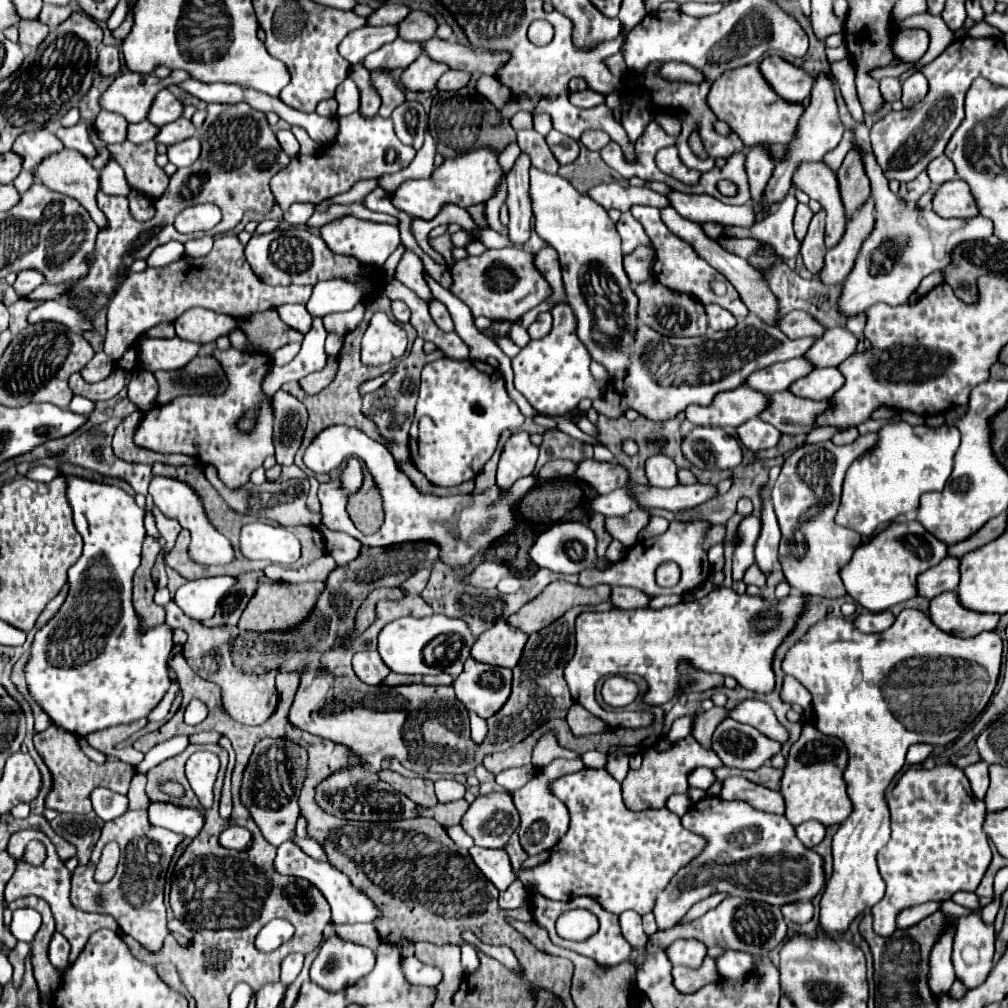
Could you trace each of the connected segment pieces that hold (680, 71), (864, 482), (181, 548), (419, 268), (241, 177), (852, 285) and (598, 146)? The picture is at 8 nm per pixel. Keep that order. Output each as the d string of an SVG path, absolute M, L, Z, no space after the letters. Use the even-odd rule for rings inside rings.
M663 63L659 67L659 77L669 79L669 81L693 81L693 83L701 83L701 73L695 71L691 65L685 63Z
M905 421L885 425L879 431L877 445L855 459L847 469L839 513L835 523L869 537L879 525L895 521L899 515L915 513L919 497L927 491L943 491L945 481L953 471L953 457L961 443L957 427L941 425L931 429L927 425L911 427Z
M181 531L179 539L175 543L175 547L171 549L171 553L167 555L167 565L171 569L175 569L181 577L185 579L199 579L199 577L207 577L207 567L191 563L189 555L187 555L187 545L189 545L189 531Z
M409 249L403 253L403 257L401 257L399 265L397 265L395 279L399 279L409 289L413 289L425 301L429 301L433 297L427 283L425 283L425 279L423 279L423 261L419 259L419 255L415 255Z
M235 103L235 105L207 105L207 117L199 129L199 135L201 135L201 155L199 159L191 165L191 167L185 167L185 169L177 169L175 175L171 175L171 181L169 181L169 187L167 191L155 201L155 215L153 219L149 221L137 221L131 211L129 211L129 201L127 197L111 197L111 195L105 195L99 191L97 195L97 205L99 209L105 213L107 217L107 227L99 229L97 233L97 239L95 239L95 249L87 255L87 265L89 265L89 273L81 279L77 279L73 283L73 287L65 293L65 299L69 301L71 307L75 309L81 309L85 315L89 315L89 309L93 311L101 311L105 309L113 295L115 295L115 289L117 289L117 283L125 277L127 269L133 265L133 261L137 259L147 259L151 255L151 251L167 241L189 241L191 235L181 235L177 229L175 229L175 217L189 205L195 205L195 203L213 203L221 209L223 213L223 219L221 223L217 225L219 227L219 233L225 233L229 229L233 229L245 211L255 211L255 213L269 213L275 205L275 199L269 191L269 181L271 177L283 169L291 157L283 153L283 149L279 147L271 127L267 125L267 119L265 119L265 113L261 111L255 111L251 109L247 103Z
M853 141L853 149L861 153L865 173L871 181L871 197L875 201L875 229L869 235L869 241L863 243L857 263L843 283L843 291L837 307L839 313L845 317L855 317L867 311L867 307L875 303L887 303L887 305L905 303L909 295L913 295L913 291L917 289L923 277L927 277L933 271L941 271L947 265L951 247L959 245L959 241L987 239L993 233L991 219L985 219L981 215L970 219L941 219L933 211L923 213L917 207L907 209L905 201L901 201L901 197L889 191L887 179L875 161L875 155L867 153L857 141ZM893 247L897 247L897 251L891 253ZM879 249L889 251L887 255L881 253L885 259L879 259L875 255L875 251Z
M585 131L585 135L581 137L583 145L589 149L589 151L601 151L611 139L607 133L603 131Z

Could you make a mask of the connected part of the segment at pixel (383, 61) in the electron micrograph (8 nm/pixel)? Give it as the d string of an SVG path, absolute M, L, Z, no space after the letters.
M395 39L393 43L387 43L379 51L367 55L363 65L369 71L375 71L375 69L389 69L389 71L391 69L405 69L421 53L423 53L421 43L409 43L409 41L403 41L403 39Z

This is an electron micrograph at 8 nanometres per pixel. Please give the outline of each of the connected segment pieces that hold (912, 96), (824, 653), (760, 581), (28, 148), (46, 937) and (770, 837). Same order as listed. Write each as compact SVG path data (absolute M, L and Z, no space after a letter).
M913 73L909 79L903 81L903 105L909 109L917 101L921 101L927 95L927 79L921 73Z
M903 609L891 629L875 635L857 631L851 625L851 619L827 617L825 621L811 625L807 633L785 653L781 669L801 681L813 695L813 725L823 735L841 739L849 753L843 779L847 785L847 795L853 803L853 813L847 821L841 823L833 837L833 873L821 897L819 923L823 931L845 931L863 909L873 907L883 899L885 883L877 871L875 855L891 835L885 789L901 771L909 745L947 745L955 741L969 723L975 721L975 717L985 709L997 685L1001 653L1003 641L995 631L971 639L953 639L951 635L939 631L927 613L913 609Z
M751 565L751 567L747 569L747 573L745 573L743 581L747 585L757 585L757 587L765 587L765 575L763 575L763 573L759 571L759 567L757 567L757 565Z
M39 129L39 131L27 131L27 133L21 133L15 143L13 143L13 153L21 155L23 157L23 169L31 171L35 169L35 165L55 153L55 151L61 151L63 149L63 143L59 143L59 139L47 131L47 129Z
M23 897L19 901L13 901L13 903L7 903L7 907L11 911L19 909L19 907L31 907L35 911L41 913L43 917L43 925L39 929L32 942L31 950L31 965L33 965L33 975L35 975L35 981L39 985L39 993L41 993L41 999L43 1001L49 1001L51 997L51 991L57 989L57 985L61 983L61 977L57 975L55 967L49 963L47 959L47 943L51 941L51 935L55 931L55 921L53 921L53 915L51 915L51 909L47 907L47 901L39 899L39 897Z
M705 797L681 817L681 823L687 831L701 835L705 847L697 857L681 867L669 885L657 895L653 915L657 929L661 931L679 923L697 901L703 901L717 891L781 907L783 903L799 899L811 901L825 881L821 857L807 851L795 839L793 825L787 823L783 815L755 811L739 801L727 803L719 797Z

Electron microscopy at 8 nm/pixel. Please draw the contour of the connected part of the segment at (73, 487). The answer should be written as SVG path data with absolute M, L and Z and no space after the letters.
M67 477L67 499L73 509L73 521L83 537L83 553L67 573L67 597L59 611L35 633L31 657L25 665L25 681L31 699L51 717L51 721L75 735L87 735L121 723L143 719L169 691L167 659L173 639L165 625L147 629L139 635L139 619L131 605L131 581L141 561L145 537L143 509L135 505L134 497L119 487L91 483L79 477Z

